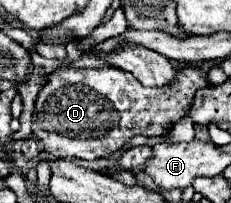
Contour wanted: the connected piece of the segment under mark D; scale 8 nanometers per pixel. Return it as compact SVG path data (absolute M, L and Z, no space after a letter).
M113 67L101 69L57 69L39 91L33 113L33 135L43 141L45 151L55 159L79 157L99 159L125 147L133 135L165 135L183 119L197 89L209 85L197 67L185 67L175 81L165 87L143 87L131 73Z

